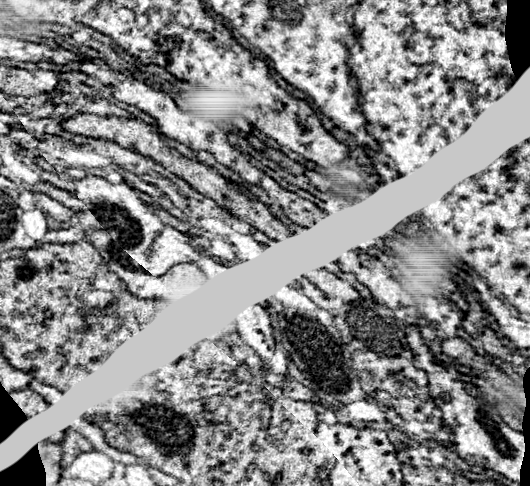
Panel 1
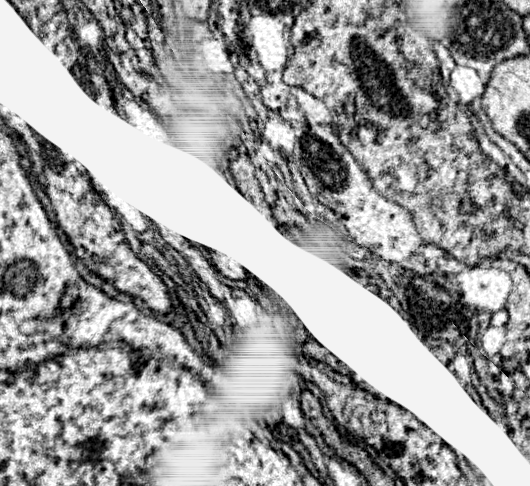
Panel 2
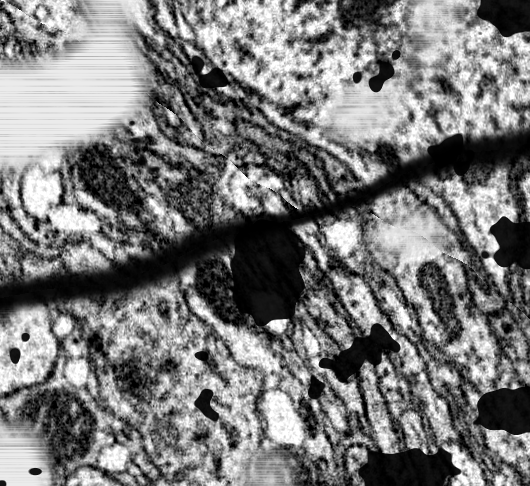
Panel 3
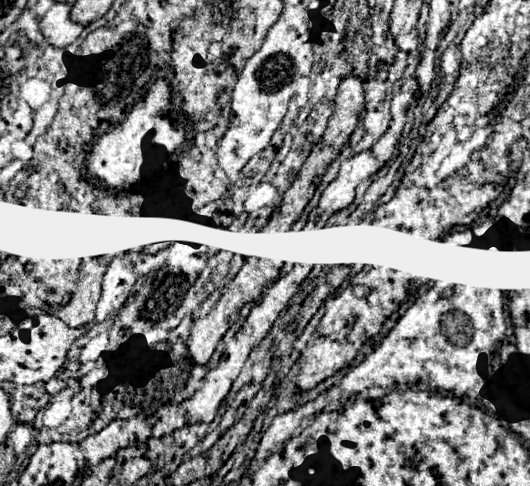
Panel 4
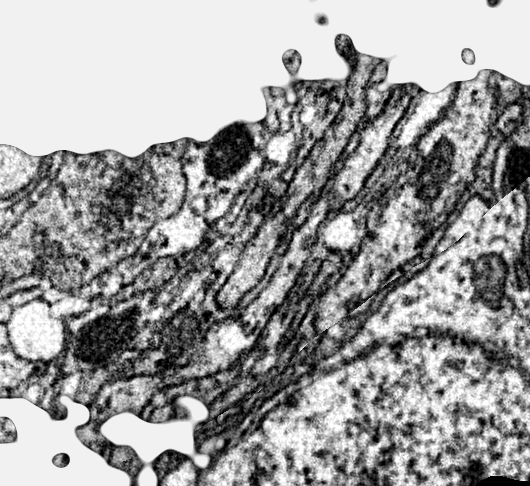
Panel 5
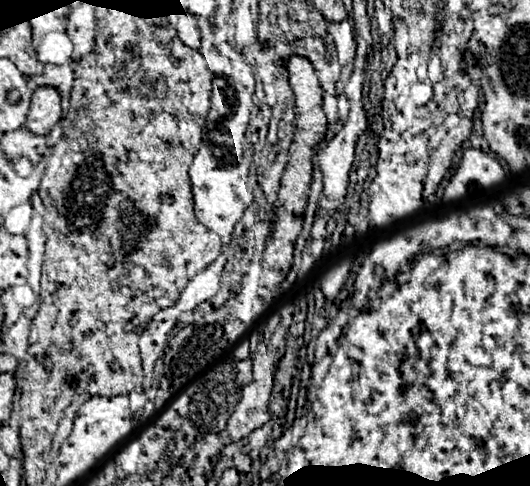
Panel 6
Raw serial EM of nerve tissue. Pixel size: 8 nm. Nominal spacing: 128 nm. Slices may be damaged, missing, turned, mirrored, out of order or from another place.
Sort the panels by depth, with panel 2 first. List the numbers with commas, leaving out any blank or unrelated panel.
2, 3, 5, 1, 6, 4

